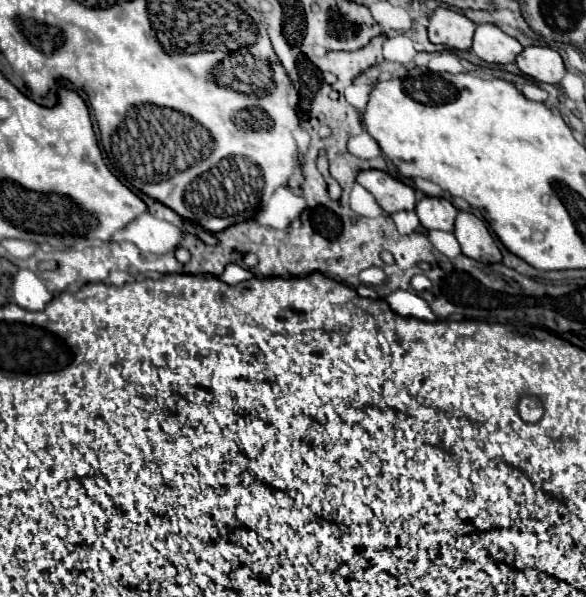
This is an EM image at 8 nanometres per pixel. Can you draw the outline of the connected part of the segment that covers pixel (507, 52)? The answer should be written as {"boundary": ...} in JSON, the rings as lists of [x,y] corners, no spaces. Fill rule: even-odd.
{"boundary":[[[483,23],[477,25],[475,29],[471,51],[487,63],[505,65],[505,63],[513,63],[515,57],[523,51],[523,47],[517,39],[503,33],[497,25]]]}

